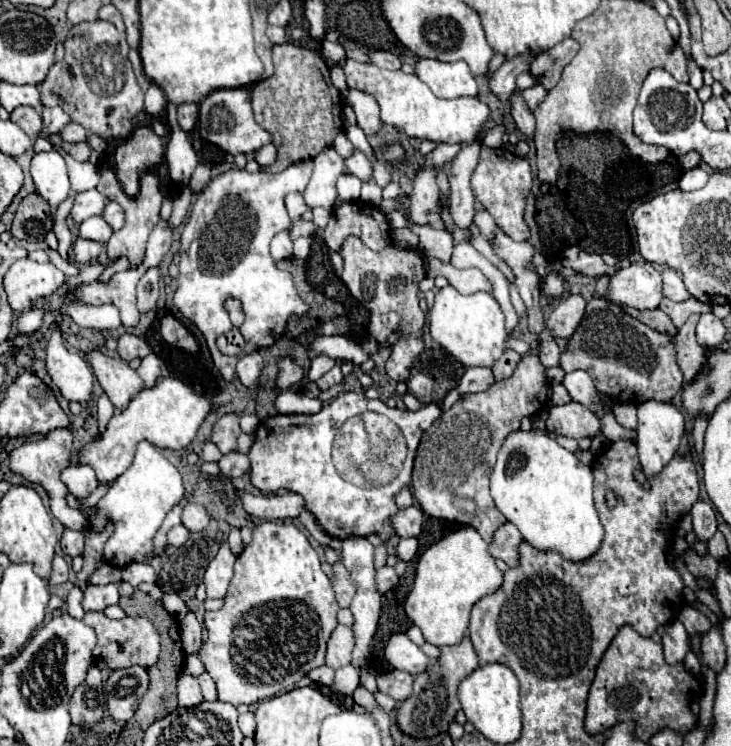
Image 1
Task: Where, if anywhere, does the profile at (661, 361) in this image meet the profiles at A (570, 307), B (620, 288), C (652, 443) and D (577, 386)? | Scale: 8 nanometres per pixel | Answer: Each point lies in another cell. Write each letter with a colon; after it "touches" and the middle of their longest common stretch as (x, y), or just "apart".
A: touches (579, 323)
B: touches (612, 302)
C: touches (654, 399)
D: touches (589, 376)

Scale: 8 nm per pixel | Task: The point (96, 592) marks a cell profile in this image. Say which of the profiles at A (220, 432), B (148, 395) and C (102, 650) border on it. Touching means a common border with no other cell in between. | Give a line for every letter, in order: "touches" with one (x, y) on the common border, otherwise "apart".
A: apart
B: apart
C: touches (94, 610)

